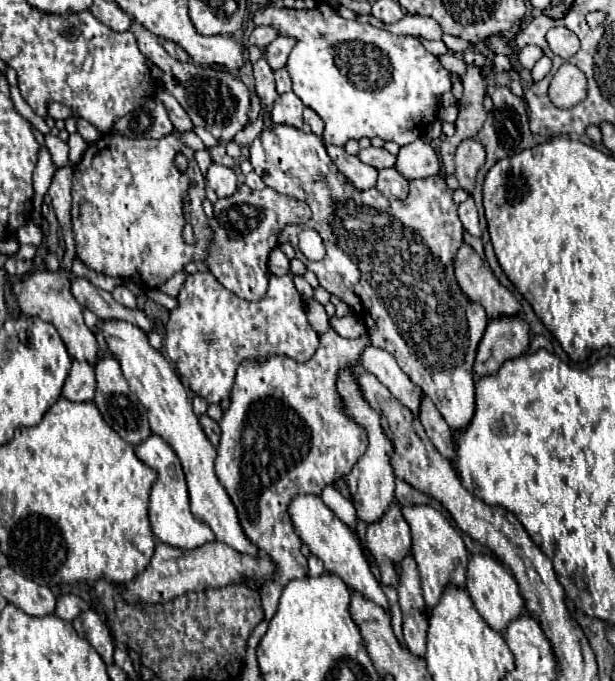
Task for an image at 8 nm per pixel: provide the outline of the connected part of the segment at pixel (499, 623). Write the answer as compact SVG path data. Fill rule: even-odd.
M485 554L471 556L469 570L467 570L467 592L477 612L481 614L481 618L497 632L505 632L507 626L525 612L525 600L519 594L519 586L513 574L499 560L491 556L485 556Z

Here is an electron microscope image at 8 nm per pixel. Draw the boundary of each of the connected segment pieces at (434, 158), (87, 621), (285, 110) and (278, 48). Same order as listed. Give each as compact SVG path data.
M417 138L415 142L401 146L395 162L395 170L401 172L407 180L413 178L429 178L439 174L441 162L437 152L431 144L427 144L423 138Z
M93 608L79 614L73 620L73 628L81 638L85 638L99 652L99 656L103 658L105 664L113 662L113 638L111 638L111 632L109 632L107 624L99 618L99 614Z
M281 94L273 106L271 118L275 124L287 124L287 126L295 126L301 128L303 126L303 102L293 94Z
M275 38L267 48L265 48L265 58L267 58L267 64L271 66L271 70L279 70L285 66L287 62L287 54L291 52L291 46L295 44L293 38Z

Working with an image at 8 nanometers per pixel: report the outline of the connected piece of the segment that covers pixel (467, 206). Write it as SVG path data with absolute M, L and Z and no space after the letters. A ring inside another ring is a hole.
M469 196L461 206L459 206L459 218L465 226L465 230L473 236L481 236L481 228L479 228L479 214L477 214L477 206L473 202L473 198Z

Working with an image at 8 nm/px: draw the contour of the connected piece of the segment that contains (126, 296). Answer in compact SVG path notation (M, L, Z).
M117 286L111 294L113 294L113 298L115 298L119 304L123 304L125 308L137 308L137 298L135 298L135 294L133 294L131 290L127 290L125 286Z

